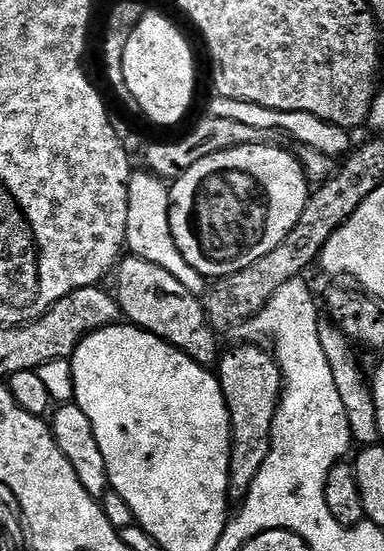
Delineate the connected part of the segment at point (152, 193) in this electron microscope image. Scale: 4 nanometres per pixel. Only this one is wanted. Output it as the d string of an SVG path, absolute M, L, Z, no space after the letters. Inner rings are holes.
M149 171L132 172L129 185L129 218L126 224L128 250L135 257L143 258L146 262L155 263L157 267L165 267L173 279L179 280L184 287L196 295L208 292L208 278L203 277L177 251L176 241L173 239L172 227L169 226L169 211L171 210L170 188L162 178L158 178Z

